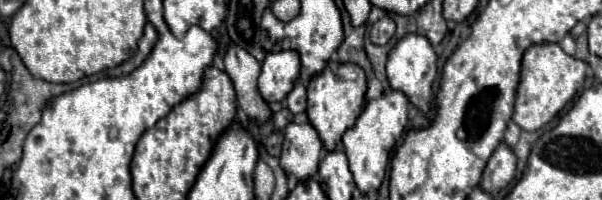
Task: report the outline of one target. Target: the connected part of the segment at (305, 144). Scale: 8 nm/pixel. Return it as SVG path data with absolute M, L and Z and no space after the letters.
M289 122L283 134L285 134L281 152L283 170L287 170L287 174L297 176L299 182L303 182L303 178L315 176L319 158L323 154L323 142L313 124Z

